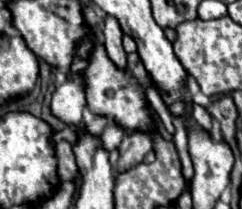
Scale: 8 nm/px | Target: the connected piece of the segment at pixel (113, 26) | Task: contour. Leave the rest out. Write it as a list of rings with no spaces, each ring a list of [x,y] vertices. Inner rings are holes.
[[[106,17],[104,19],[104,29],[102,29],[102,39],[104,39],[104,47],[108,51],[108,57],[118,65],[118,67],[126,67],[126,53],[122,49],[122,29],[120,23],[114,17]]]

